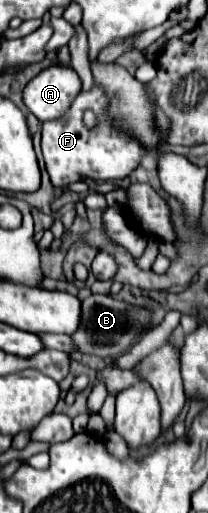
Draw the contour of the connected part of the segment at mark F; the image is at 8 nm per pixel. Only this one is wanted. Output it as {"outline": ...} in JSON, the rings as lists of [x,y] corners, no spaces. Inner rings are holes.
{"outline":[[[94,85],[88,93],[80,93],[68,113],[60,121],[44,123],[42,127],[42,155],[46,161],[46,169],[50,173],[50,179],[54,187],[64,187],[68,183],[80,181],[80,175],[88,175],[92,179],[104,179],[104,181],[118,181],[132,173],[132,169],[138,165],[138,161],[148,153],[144,147],[140,147],[130,133],[118,133],[118,129],[112,125],[112,121],[106,115],[108,97],[104,91]],[[86,109],[92,109],[98,117],[96,129],[86,129],[82,123],[82,115]]]}

